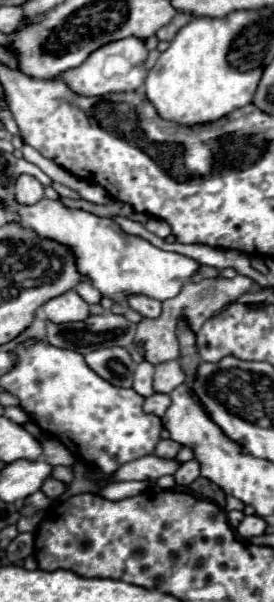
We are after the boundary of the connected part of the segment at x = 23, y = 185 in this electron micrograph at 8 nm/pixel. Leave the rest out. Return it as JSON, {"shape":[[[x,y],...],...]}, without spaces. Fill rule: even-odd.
{"shape":[[[20,175],[16,179],[16,201],[24,205],[32,205],[44,197],[42,183],[32,175]]]}

